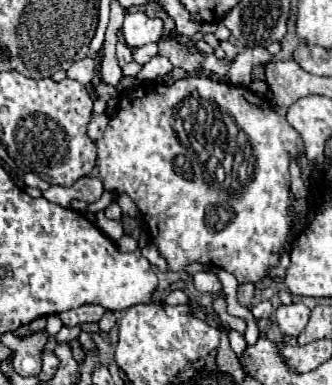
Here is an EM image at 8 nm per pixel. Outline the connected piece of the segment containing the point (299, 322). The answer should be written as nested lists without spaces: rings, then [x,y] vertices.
[[[293,303],[293,305],[281,305],[275,311],[275,321],[279,325],[279,329],[283,331],[283,335],[287,337],[297,337],[309,321],[309,307],[303,303]]]

